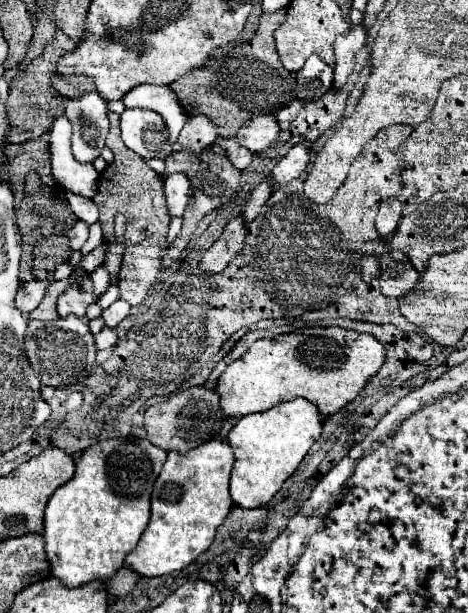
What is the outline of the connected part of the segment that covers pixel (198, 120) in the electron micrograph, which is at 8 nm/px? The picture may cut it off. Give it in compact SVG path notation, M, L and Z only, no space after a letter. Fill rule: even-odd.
M194 116L188 118L180 136L178 136L178 144L182 146L182 150L190 150L194 154L206 150L210 144L214 144L214 140L218 138L218 126L214 126L214 122L210 122L210 118L206 116Z

